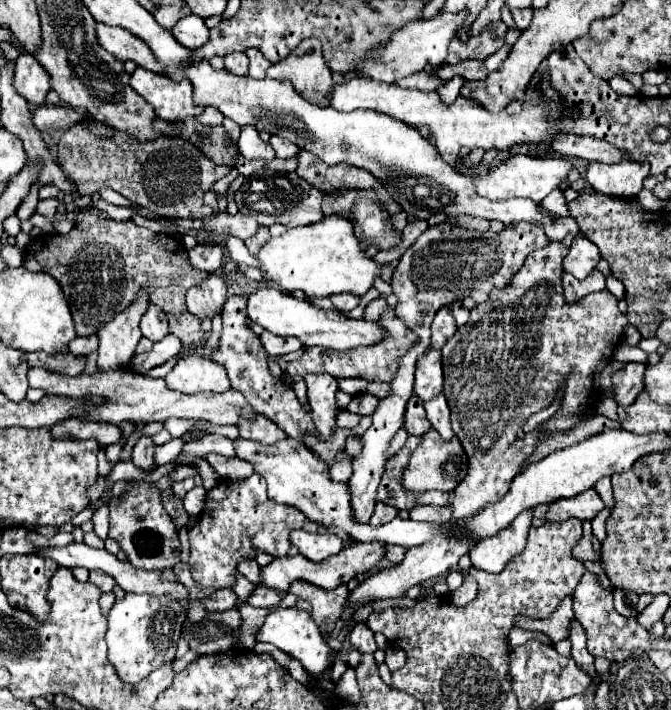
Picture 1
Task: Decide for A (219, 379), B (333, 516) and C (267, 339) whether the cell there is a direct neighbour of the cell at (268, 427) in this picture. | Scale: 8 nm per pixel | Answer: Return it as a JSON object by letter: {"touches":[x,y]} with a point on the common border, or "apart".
{"A":"apart","B":{"touches":[261,442]},"C":"apart"}

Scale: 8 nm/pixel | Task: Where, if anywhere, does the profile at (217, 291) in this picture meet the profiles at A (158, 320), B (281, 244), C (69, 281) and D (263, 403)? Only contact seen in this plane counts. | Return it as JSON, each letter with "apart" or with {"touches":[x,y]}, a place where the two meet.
{"A":"apart","B":"apart","C":{"touches":[188,307]},"D":{"touches":[223,304]}}

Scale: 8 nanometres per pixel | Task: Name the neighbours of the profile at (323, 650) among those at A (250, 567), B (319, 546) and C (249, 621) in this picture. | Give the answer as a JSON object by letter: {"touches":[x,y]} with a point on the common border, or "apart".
{"A":"apart","B":"apart","C":{"touches":[262,624]}}

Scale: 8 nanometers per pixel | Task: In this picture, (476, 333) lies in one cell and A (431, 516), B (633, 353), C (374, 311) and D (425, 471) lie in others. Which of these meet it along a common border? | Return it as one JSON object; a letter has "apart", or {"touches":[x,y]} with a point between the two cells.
{"A":{"touches":[451,514]},"B":{"touches":[616,349]},"C":"apart","D":{"touches":[467,462]}}

